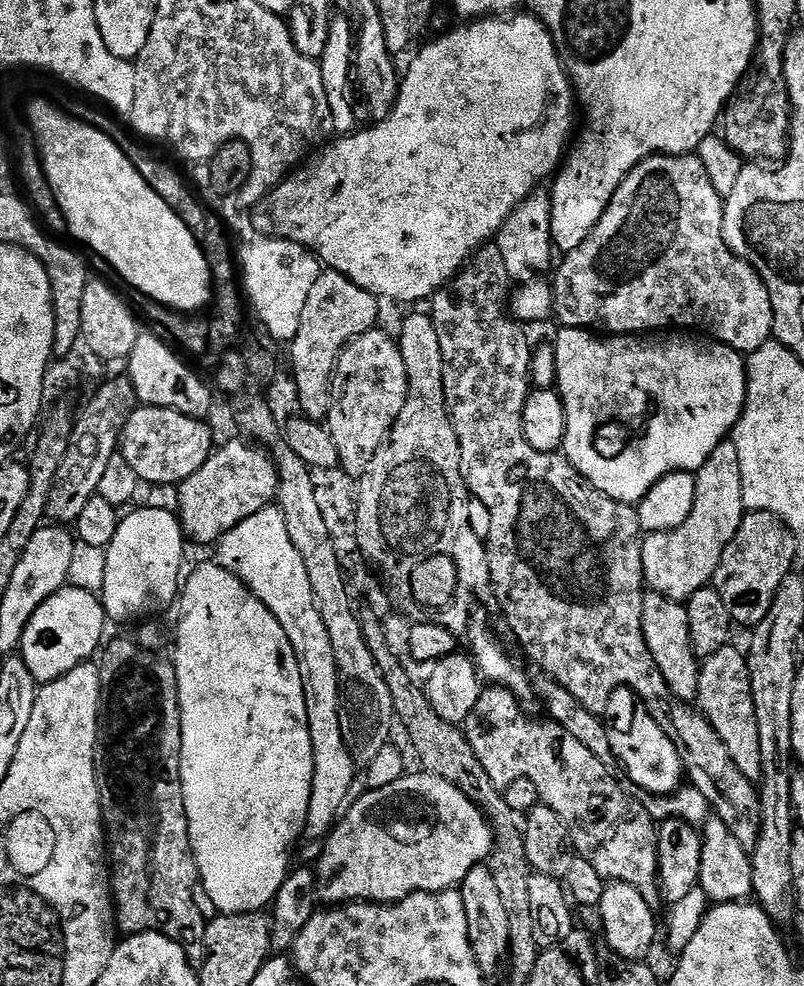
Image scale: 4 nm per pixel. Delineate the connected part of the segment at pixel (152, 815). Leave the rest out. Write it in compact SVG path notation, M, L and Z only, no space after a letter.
M135 639L116 640L110 644L98 660L102 707L96 734L96 781L100 787L100 815L104 818L106 848L110 853L116 922L124 934L163 932L184 947L193 966L200 966L206 951L204 939L208 920L202 910L194 906L198 873L180 781L182 718L176 669L169 661L167 664L159 660L155 651L141 648Z

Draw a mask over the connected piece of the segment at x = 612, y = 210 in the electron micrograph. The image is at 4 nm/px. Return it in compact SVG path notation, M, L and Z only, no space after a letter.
M659 154L648 156L630 170L630 174L618 186L610 206L602 214L598 226L590 230L586 242L578 246L578 250L567 253L564 260L555 269L554 279L554 316L566 328L587 328L589 330L601 330L608 334L656 334L659 328L672 328L676 330L699 330L707 334L711 339L720 340L734 351L747 354L758 350L766 341L773 339L772 327L774 326L774 310L770 302L770 294L767 286L762 282L760 275L753 270L742 258L738 258L726 246L724 241L724 202L725 197L714 190L714 182L710 182L710 174L706 172L706 166L701 162L699 155L687 156L661 156Z

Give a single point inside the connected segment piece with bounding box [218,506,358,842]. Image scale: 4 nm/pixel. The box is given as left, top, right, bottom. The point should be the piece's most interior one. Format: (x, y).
(260, 550)

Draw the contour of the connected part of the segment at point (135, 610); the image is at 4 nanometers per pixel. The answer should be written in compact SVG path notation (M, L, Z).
M140 508L137 512L132 512L128 517L126 515L119 521L117 533L109 542L106 549L106 582L104 583L104 591L102 593L102 603L104 606L105 617L109 621L112 620L136 620L135 622L143 621L145 618L152 618L155 612L164 612L168 607L175 605L178 600L178 593L182 588L182 572L180 576L180 567L184 564L184 544L186 545L186 537L184 530L180 526L179 515L175 511L167 512L164 508Z

